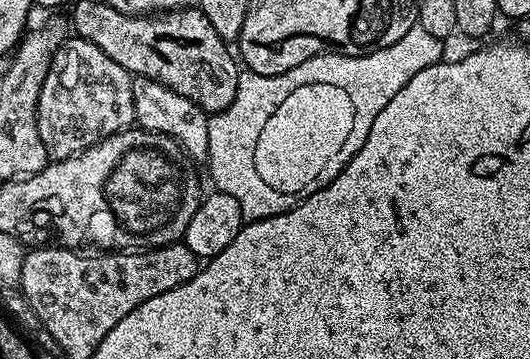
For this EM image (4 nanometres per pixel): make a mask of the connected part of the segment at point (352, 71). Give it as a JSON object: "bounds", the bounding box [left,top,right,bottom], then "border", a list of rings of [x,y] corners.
{"bounds":[205,25,443,221],"border":[[[416,25],[408,29],[408,33],[404,33],[404,37],[396,41],[396,45],[388,45],[388,49],[380,49],[367,55],[317,55],[296,65],[296,69],[288,69],[279,75],[261,75],[249,69],[243,70],[238,77],[238,88],[236,97],[232,97],[232,105],[228,105],[228,109],[223,111],[213,112],[208,118],[208,153],[205,162],[210,163],[213,186],[228,193],[228,197],[236,197],[236,201],[240,201],[240,213],[246,221],[267,219],[291,211],[297,203],[312,197],[312,193],[316,193],[321,187],[327,187],[346,168],[347,161],[358,152],[360,145],[364,145],[368,129],[372,129],[372,121],[376,121],[376,113],[380,113],[380,109],[384,109],[384,105],[388,105],[388,101],[392,101],[392,97],[396,97],[396,93],[400,93],[400,89],[404,89],[404,85],[408,85],[408,81],[412,81],[416,73],[420,73],[420,69],[428,69],[433,63],[439,62],[443,58],[442,47],[443,40],[432,37],[428,29]]]}

